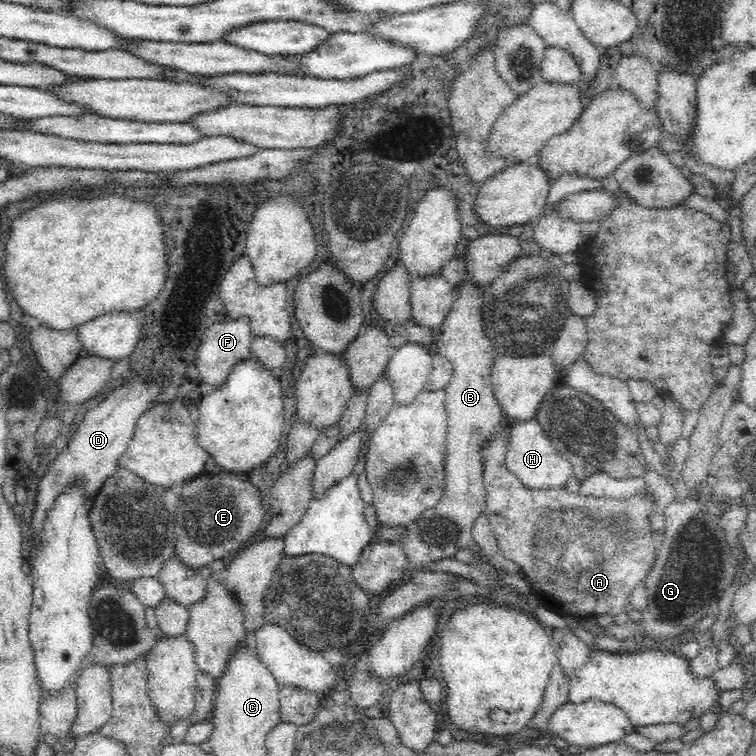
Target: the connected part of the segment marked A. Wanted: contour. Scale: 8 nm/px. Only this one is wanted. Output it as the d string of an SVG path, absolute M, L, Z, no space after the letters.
M504 426L496 440L490 441L483 450L487 502L484 513L498 538L502 554L518 563L521 573L532 586L531 593L544 608L574 618L620 615L629 604L629 595L644 582L656 559L659 540L649 522L653 498L647 491L647 485L644 491L623 501L582 497L578 492L568 492L566 488L530 491L507 469L507 427Z

